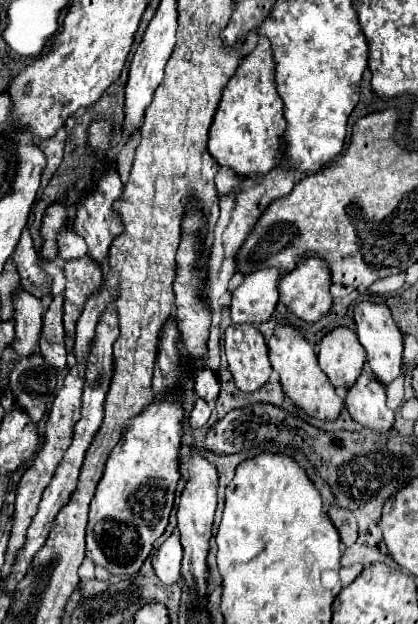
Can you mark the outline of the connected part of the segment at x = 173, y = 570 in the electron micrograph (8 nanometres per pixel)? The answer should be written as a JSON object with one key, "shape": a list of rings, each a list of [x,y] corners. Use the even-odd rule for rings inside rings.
{"shape":[[[169,536],[153,554],[153,568],[159,580],[167,586],[177,584],[181,580],[181,558],[183,548],[179,536]]]}

